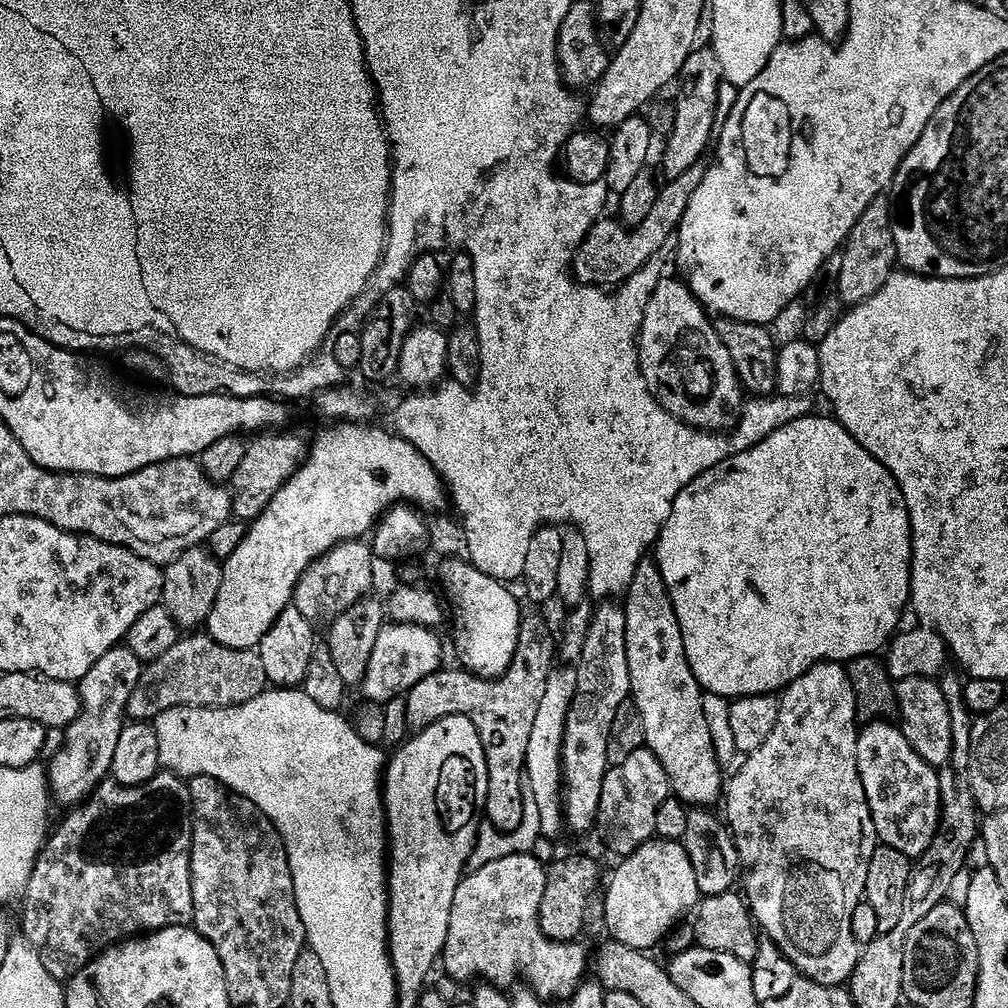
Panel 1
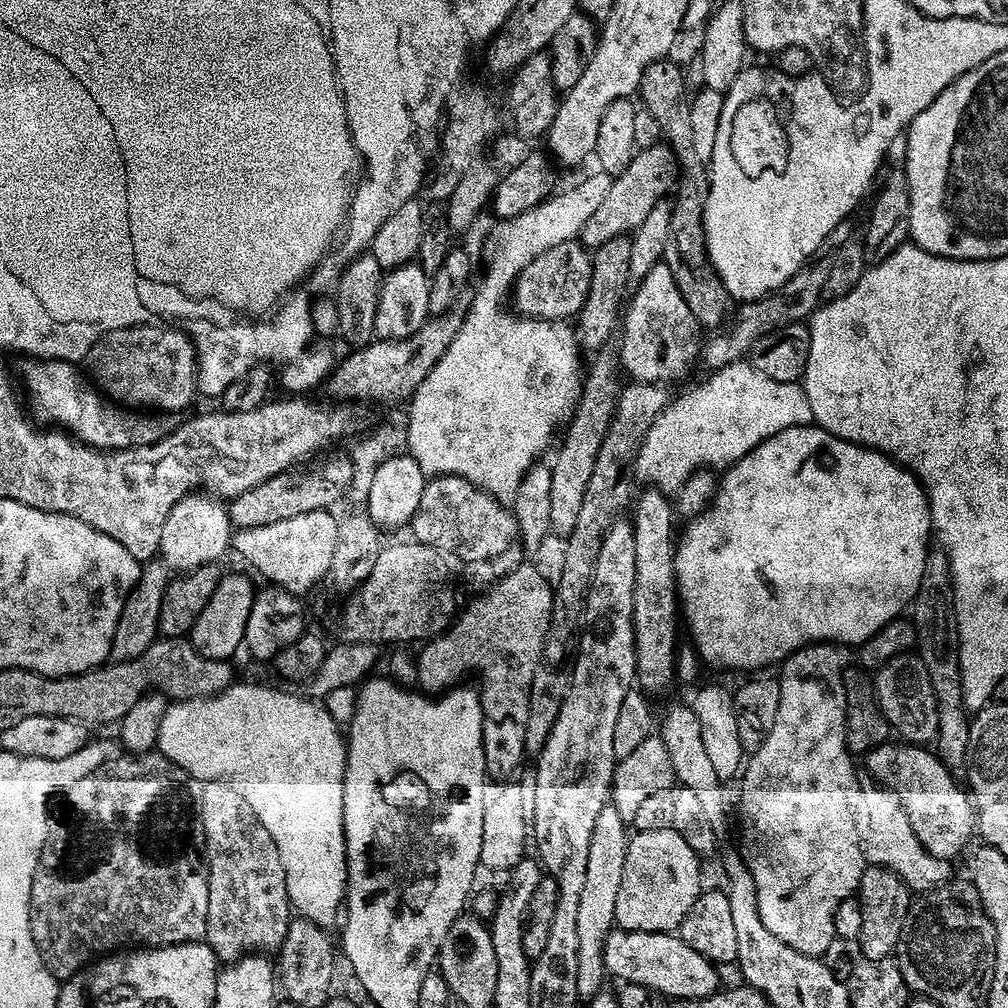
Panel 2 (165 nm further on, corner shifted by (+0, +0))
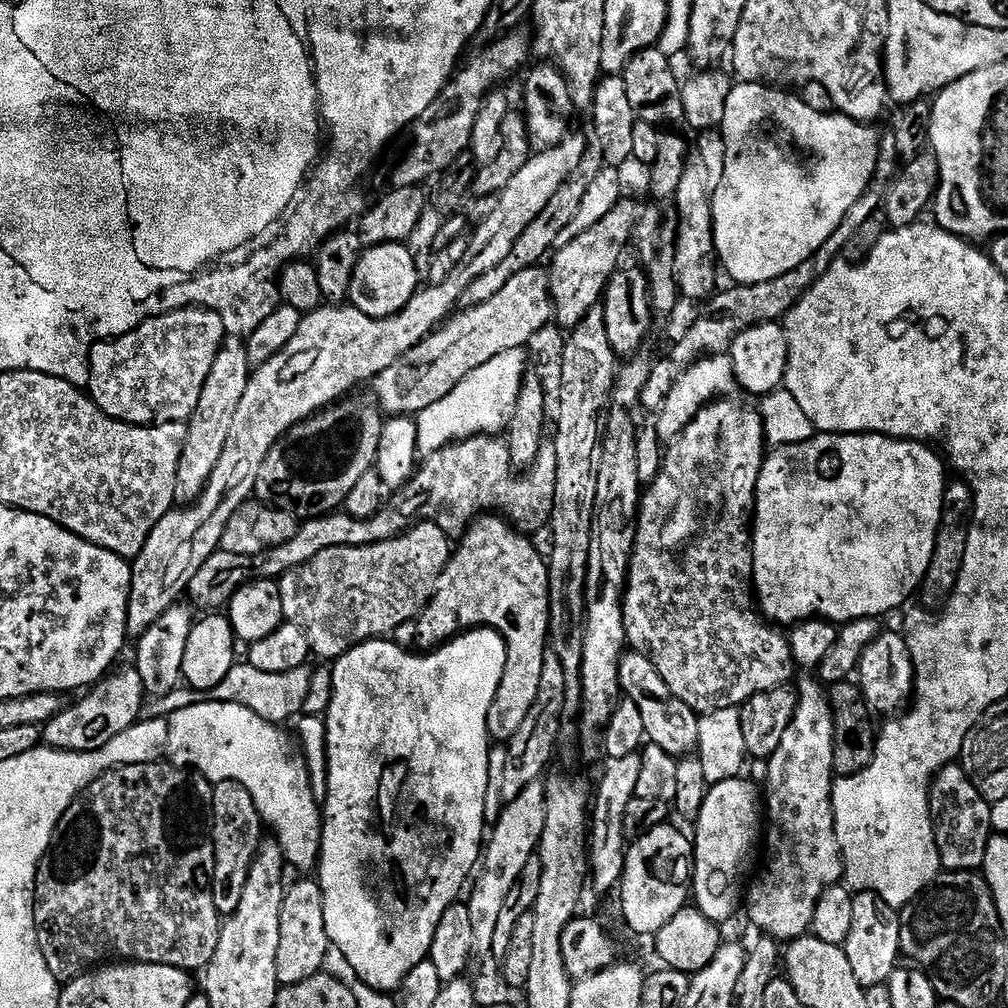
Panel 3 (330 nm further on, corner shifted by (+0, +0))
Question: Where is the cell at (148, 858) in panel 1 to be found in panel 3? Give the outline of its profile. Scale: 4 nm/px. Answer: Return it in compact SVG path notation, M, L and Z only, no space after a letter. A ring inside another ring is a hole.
M171 762L121 765L119 768L111 768L108 772L102 773L60 815L50 846L40 859L40 868L36 872L36 905L34 906L38 946L46 958L46 966L50 966L50 974L54 974L57 982L74 980L77 976L82 976L105 962L161 964L183 968L189 974L195 973L195 968L203 970L208 967L214 958L214 950L218 950L218 938L222 927L222 917L214 906L212 893L212 875L216 861L212 841L212 790L213 785L205 776L199 774L191 776L185 769L177 768Z

